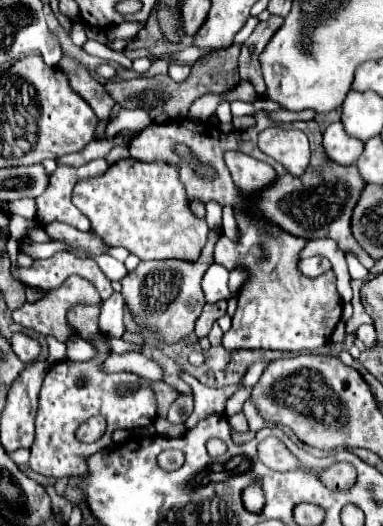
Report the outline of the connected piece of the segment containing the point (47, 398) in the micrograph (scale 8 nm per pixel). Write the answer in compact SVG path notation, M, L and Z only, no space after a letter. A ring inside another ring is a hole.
M96 345L100 351L100 357L86 361L86 363L74 363L74 361L62 361L56 363L42 385L40 399L38 399L38 413L36 413L36 439L30 447L30 469L34 473L46 475L46 477L76 477L86 473L86 461L84 457L96 453L102 447L108 447L112 443L112 431L114 429L136 429L152 423L156 419L156 399L154 391L148 387L146 381L140 381L138 375L132 373L102 373L98 365L108 357L106 345ZM132 381L138 381L140 387L120 395L120 385L132 385ZM94 415L106 417L106 431L96 443L82 443L76 439L76 429L88 421Z

